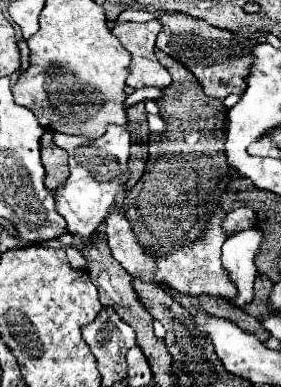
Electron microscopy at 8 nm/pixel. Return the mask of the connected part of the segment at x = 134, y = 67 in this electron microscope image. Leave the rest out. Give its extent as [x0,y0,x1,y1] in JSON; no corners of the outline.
[113,19,171,89]

